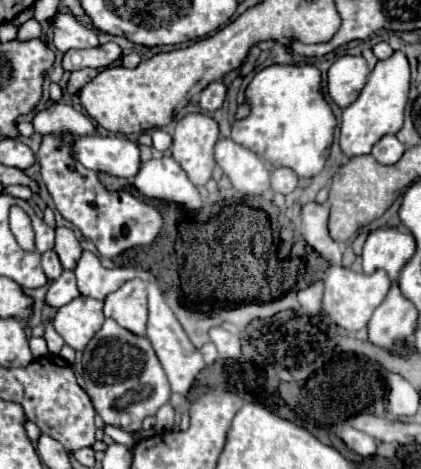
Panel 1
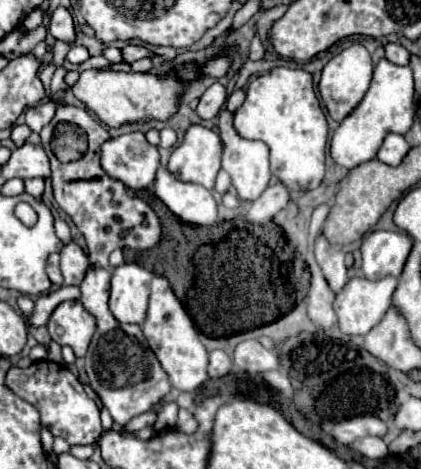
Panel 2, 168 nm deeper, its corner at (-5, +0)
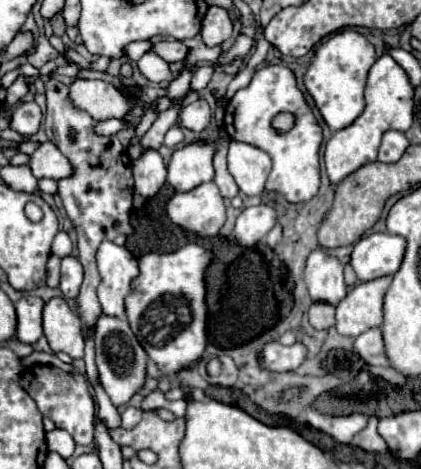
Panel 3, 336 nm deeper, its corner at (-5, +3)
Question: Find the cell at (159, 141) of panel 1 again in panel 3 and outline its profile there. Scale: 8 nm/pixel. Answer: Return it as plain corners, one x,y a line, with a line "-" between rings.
173,125
173,127
167,131
167,135
165,135
165,145
167,145
167,147
175,147
175,145
179,145
179,143
183,143
183,131
181,131
177,125

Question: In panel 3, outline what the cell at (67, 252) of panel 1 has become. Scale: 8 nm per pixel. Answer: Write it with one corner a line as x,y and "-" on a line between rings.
65,257
61,259
61,293
65,299
75,299
79,295
79,287
83,281
83,267
79,259
75,257

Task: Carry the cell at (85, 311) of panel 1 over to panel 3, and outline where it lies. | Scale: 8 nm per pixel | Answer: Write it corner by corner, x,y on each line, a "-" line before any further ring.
63,297
51,299
43,307
43,331
53,353
67,353
71,359
83,357
83,337
79,317
73,313

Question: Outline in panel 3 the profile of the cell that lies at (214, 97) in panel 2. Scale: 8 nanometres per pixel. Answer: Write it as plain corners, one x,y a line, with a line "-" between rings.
197,99
185,107
181,107
181,125
185,129
191,129
195,133
201,133
207,125
209,125
209,119
211,119
211,111
209,111
209,105
207,101
203,99

